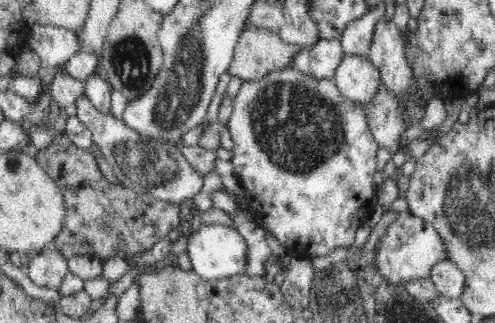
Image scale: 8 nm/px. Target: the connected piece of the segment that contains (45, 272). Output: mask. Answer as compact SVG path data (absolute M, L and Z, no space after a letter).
M54 245L45 247L30 258L26 272L31 281L41 288L59 288L67 273L68 260Z

